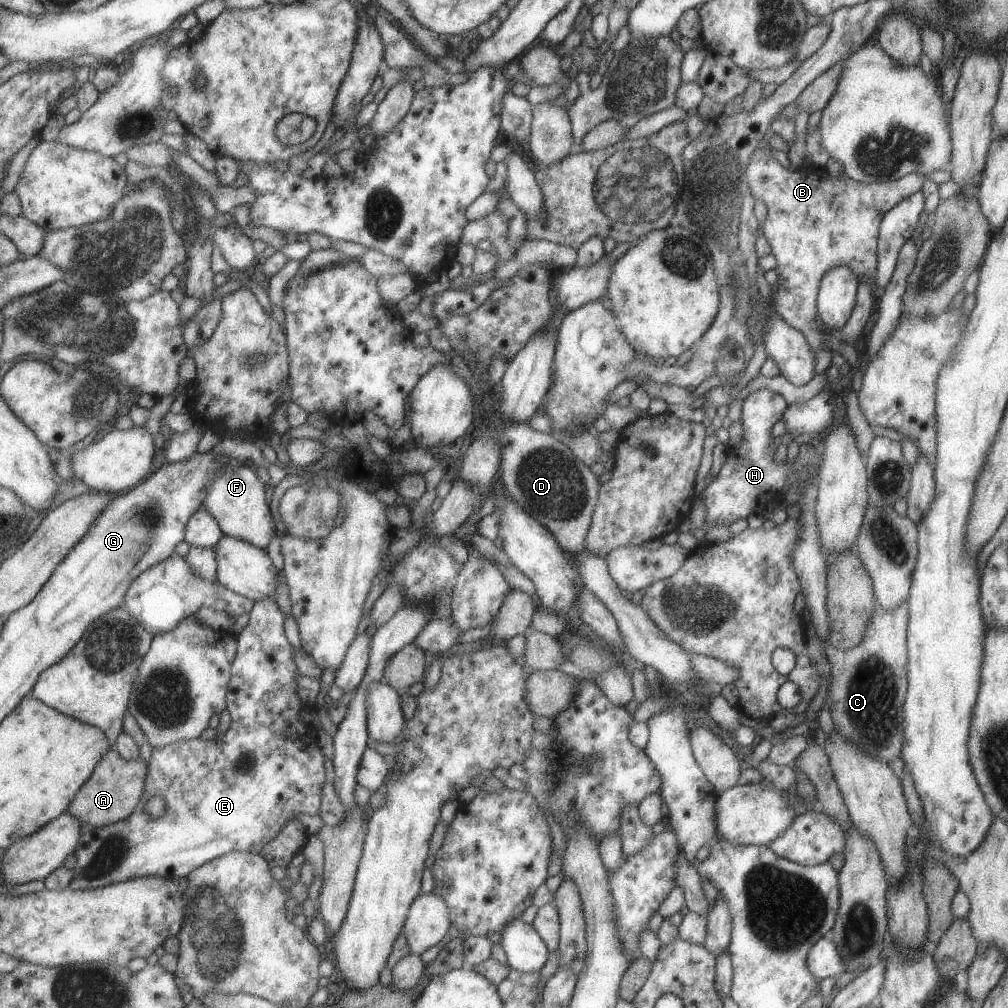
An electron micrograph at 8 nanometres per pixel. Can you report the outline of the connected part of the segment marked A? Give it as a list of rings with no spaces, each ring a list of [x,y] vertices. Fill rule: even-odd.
[[[111,746],[111,750],[103,757],[103,760],[94,770],[92,777],[71,801],[69,811],[78,817],[83,828],[99,828],[110,825],[126,818],[135,812],[146,792],[146,778],[150,766],[140,758],[128,761],[121,756],[121,753]]]

